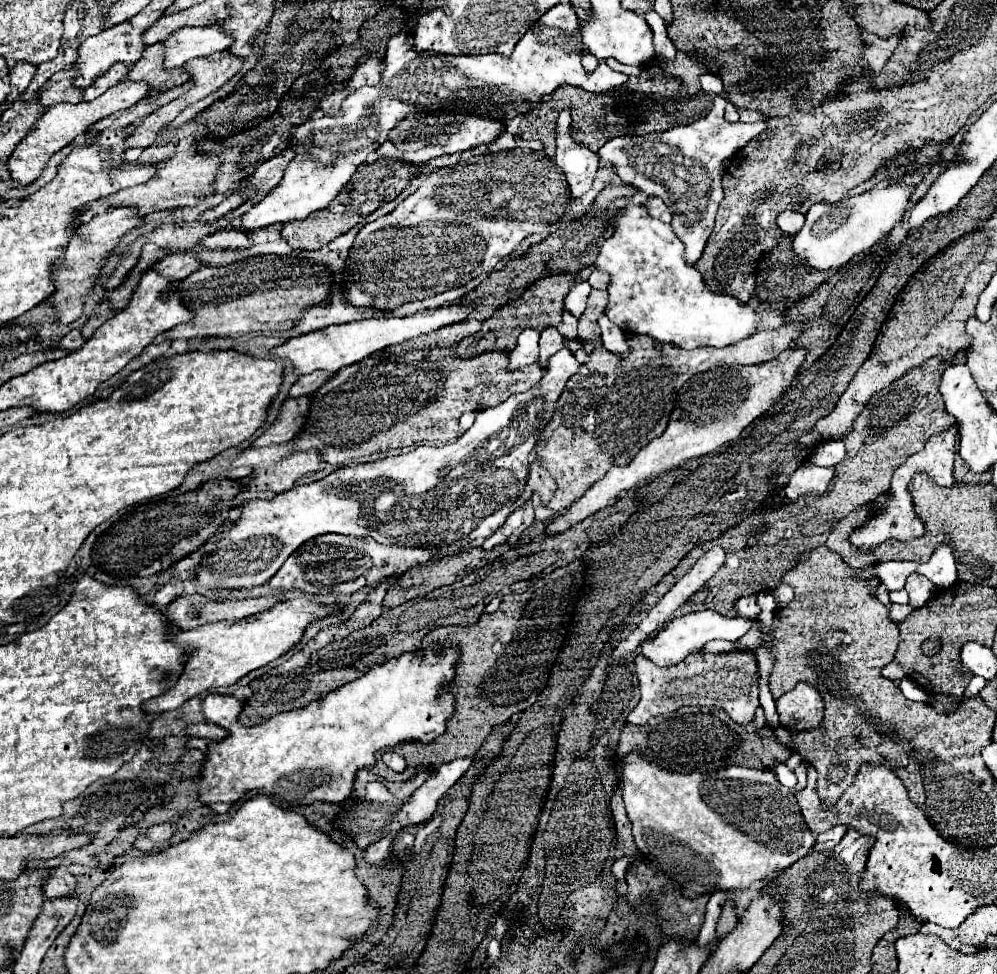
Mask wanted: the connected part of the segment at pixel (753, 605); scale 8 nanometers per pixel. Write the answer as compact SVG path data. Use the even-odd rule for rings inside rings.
M751 594L751 596L745 596L745 598L741 598L741 600L737 600L735 602L735 610L737 610L737 614L739 616L745 616L745 618L759 618L759 612L761 612L761 608L757 606L757 596L755 594Z

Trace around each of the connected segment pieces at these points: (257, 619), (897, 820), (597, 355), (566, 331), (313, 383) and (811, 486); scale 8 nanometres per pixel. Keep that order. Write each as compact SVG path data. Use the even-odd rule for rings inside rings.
M303 596L303 598L279 602L271 610L255 614L253 618L245 618L245 620L237 620L237 622L221 620L221 622L205 624L201 628L173 634L173 642L189 646L189 660L185 664L181 680L177 680L175 686L171 690L167 690L165 694L145 702L145 712L157 714L157 712L165 712L165 710L175 710L181 704L185 704L189 698L205 694L211 688L233 686L249 672L267 666L269 662L277 660L285 652L289 652L295 644L299 644L305 630L315 620L327 618L327 616L333 616L339 612L343 612L343 606L339 602L321 604L315 598Z
M863 764L853 786L841 794L833 808L821 808L823 802L817 794L815 766L807 768L807 776L807 788L797 792L795 798L813 834L825 832L835 824L845 824L875 838L861 880L863 892L879 892L905 902L919 922L935 922L943 928L961 926L967 916L981 908L981 884L965 884L965 858L971 856L969 852L973 852L973 848L953 844L935 830L923 810L909 800L907 788L893 770Z
M797 320L779 326L777 330L757 332L753 338L741 340L725 350L677 350L677 346L665 346L661 354L653 350L653 338L633 336L629 340L631 354L625 360L609 354L605 348L595 348L589 362L569 378L555 414L537 444L541 464L553 474L559 486L547 506L555 512L569 508L597 480L601 480L609 468L627 466L647 442L661 436L667 428L669 414L675 408L677 394L689 378L719 364L751 366L775 360L783 352L795 348L793 342L803 330L805 324Z
M563 314L563 322L561 326L557 326L557 330L561 332L561 336L565 340L577 340L577 318L573 318L571 314Z
M317 370L313 374L305 374L301 376L295 386L291 388L289 396L303 396L303 394L313 394L317 392L329 378L333 378L335 372L327 372L327 370Z
M803 464L799 470L791 476L785 494L789 500L797 500L803 494L819 494L825 492L835 470L833 468L821 468L813 464Z

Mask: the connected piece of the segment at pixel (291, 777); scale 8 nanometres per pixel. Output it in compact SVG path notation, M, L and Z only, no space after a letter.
M443 644L405 652L381 666L371 668L367 674L349 682L325 698L311 702L305 708L293 712L281 712L257 726L243 726L237 718L243 710L243 702L235 696L209 694L203 702L203 714L208 722L223 726L229 736L223 742L209 744L207 762L199 780L199 800L213 808L217 814L225 814L231 806L251 790L271 792L277 784L277 804L285 810L307 806L313 802L343 802L351 796L355 776L363 768L375 766L375 752L393 748L403 742L433 742L447 728L455 712L455 696L449 694L455 670L459 662L459 650Z

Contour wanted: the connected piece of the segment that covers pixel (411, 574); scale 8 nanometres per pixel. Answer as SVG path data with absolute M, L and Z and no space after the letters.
M471 548L471 550L465 550L465 552L455 554L455 556L445 556L441 562L435 562L433 566L413 566L413 570L407 570L403 576L399 576L399 580L393 586L389 586L383 604L389 606L389 608L393 608L393 606L399 606L399 604L403 604L407 600L413 600L417 596L425 596L427 592L431 592L435 588L453 584L453 582L461 580L463 576L467 576L469 572L485 566L487 562L493 562L499 552L503 552L503 548L499 548L499 550L493 548L491 552L487 552L483 548Z

